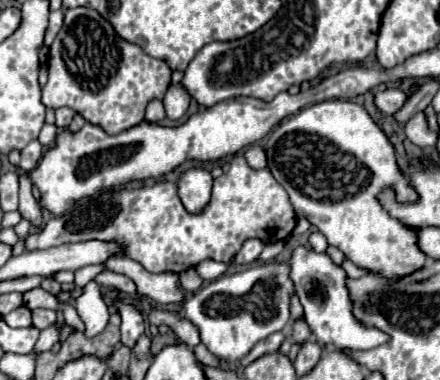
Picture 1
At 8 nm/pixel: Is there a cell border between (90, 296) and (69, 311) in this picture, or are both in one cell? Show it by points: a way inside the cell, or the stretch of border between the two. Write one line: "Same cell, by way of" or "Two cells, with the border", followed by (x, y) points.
Two cells, with the border (72, 304), (76, 308), (79, 318), (85, 323), (85, 332), (83, 332)

